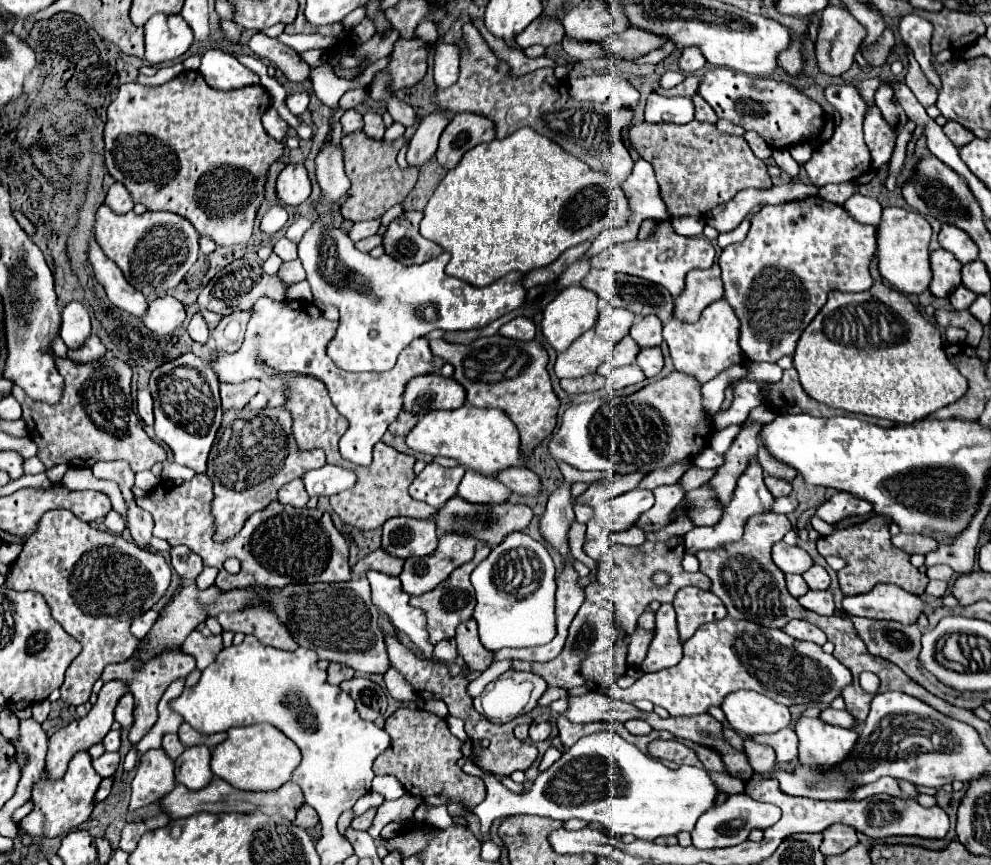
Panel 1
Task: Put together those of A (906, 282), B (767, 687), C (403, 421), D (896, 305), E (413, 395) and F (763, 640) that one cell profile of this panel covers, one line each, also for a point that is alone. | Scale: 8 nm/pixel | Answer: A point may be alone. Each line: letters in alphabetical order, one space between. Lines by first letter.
A
B F
C
D
E

